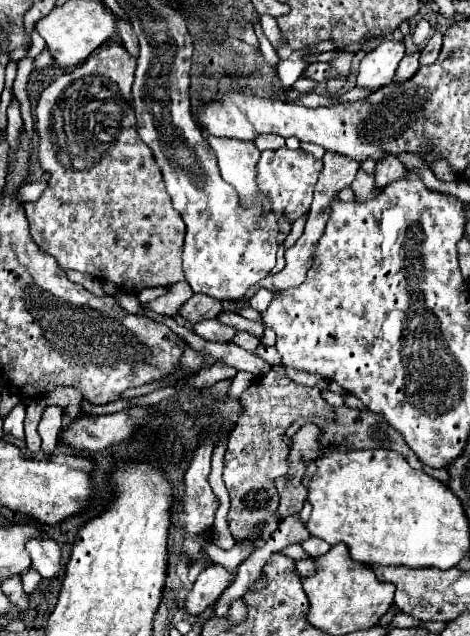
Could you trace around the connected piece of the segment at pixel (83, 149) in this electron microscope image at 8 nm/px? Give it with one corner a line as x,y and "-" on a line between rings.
122,43
104,45
74,71
56,77
38,97
38,161
48,173
48,185
34,203
24,203
30,233
42,251
50,253
62,269
90,273
116,287
138,293
140,289
166,287
184,279
182,245
184,221
172,207
162,173
148,145
136,133
136,117
130,87
134,83
136,57

